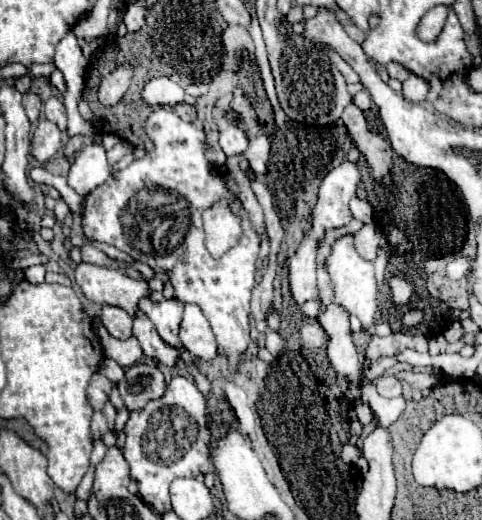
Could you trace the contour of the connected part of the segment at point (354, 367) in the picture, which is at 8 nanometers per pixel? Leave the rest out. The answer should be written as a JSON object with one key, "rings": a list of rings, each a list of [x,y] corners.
{"rings":[[[344,229],[328,231],[328,235],[326,235],[326,239],[324,239],[322,247],[320,247],[320,259],[318,259],[318,267],[320,267],[320,269],[318,269],[318,287],[320,287],[320,303],[324,305],[324,311],[322,311],[322,315],[318,317],[318,321],[322,323],[324,331],[326,331],[328,337],[330,337],[330,343],[328,343],[328,359],[330,359],[330,363],[334,365],[336,373],[342,375],[342,377],[346,377],[346,379],[350,381],[348,397],[350,397],[350,399],[356,399],[356,405],[360,405],[360,403],[362,403],[362,401],[360,401],[360,389],[362,389],[362,387],[358,385],[358,379],[360,379],[360,375],[362,375],[362,369],[360,369],[360,363],[358,363],[358,351],[356,351],[354,341],[352,341],[352,331],[350,331],[350,325],[348,325],[348,313],[346,313],[340,305],[334,305],[334,303],[332,303],[332,285],[328,283],[328,273],[324,271],[324,259],[328,257],[328,251],[330,251],[330,247],[332,247],[334,239],[340,237],[342,233],[344,233]]]}

